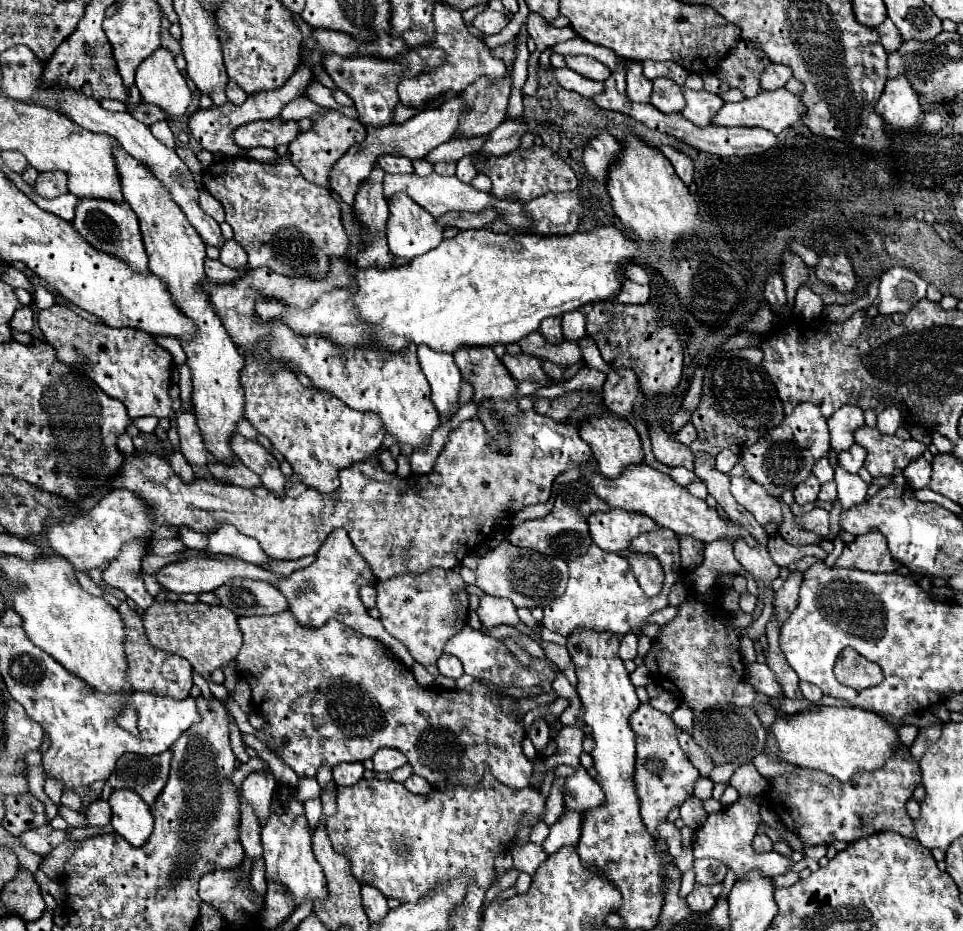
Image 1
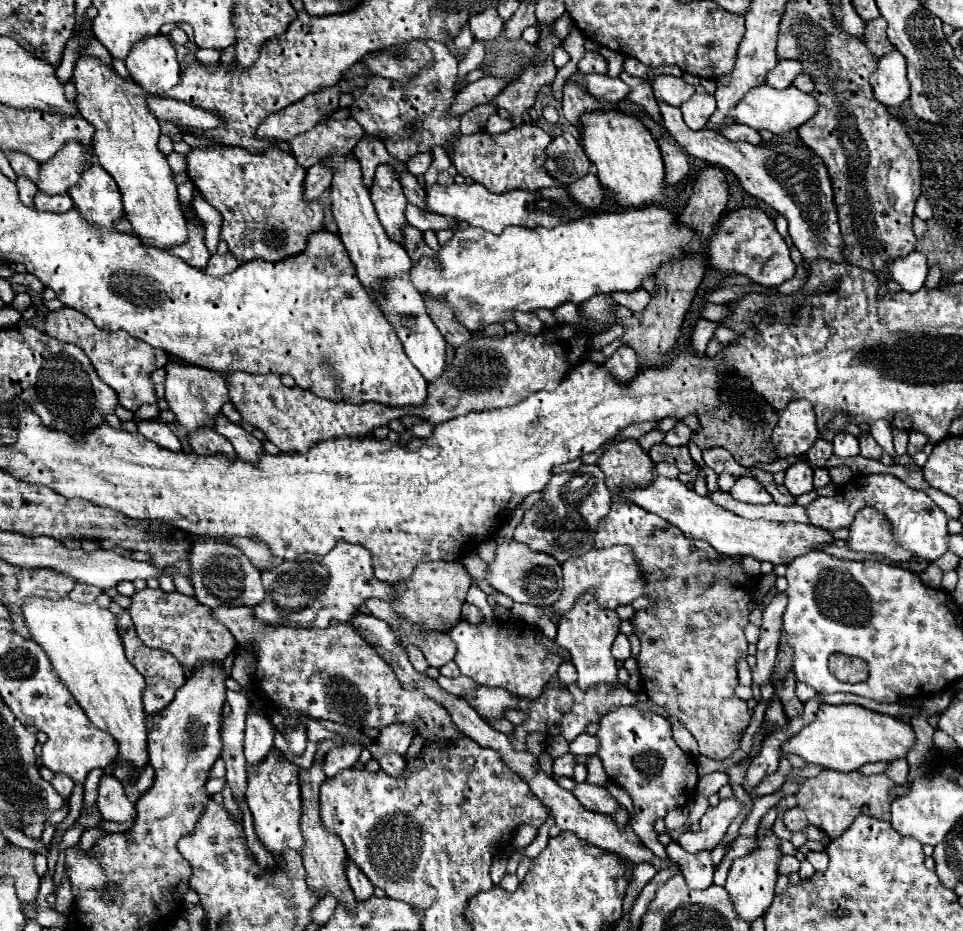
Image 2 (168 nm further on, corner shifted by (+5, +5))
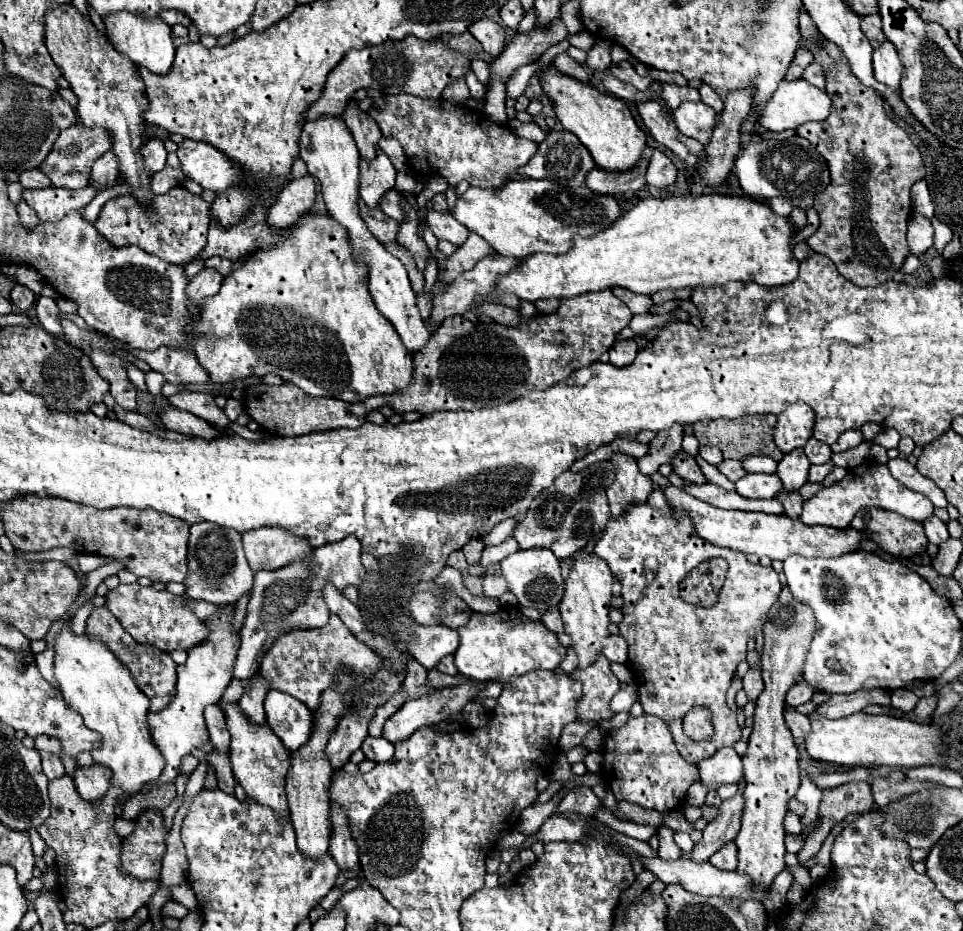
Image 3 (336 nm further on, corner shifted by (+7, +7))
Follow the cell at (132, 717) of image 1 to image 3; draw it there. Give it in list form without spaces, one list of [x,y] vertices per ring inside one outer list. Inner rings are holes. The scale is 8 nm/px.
[[[62,628],[54,638],[54,652],[54,674],[66,704],[82,716],[86,728],[100,734],[102,746],[92,750],[94,762],[112,770],[110,784],[122,788],[124,794],[134,796],[144,792],[148,784],[160,778],[164,768],[162,754],[146,724],[148,698],[100,640],[86,634],[76,636],[70,628]]]

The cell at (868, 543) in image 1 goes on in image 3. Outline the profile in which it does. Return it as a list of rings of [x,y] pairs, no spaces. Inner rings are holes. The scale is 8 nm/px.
[[[864,508],[854,516],[852,528],[866,528],[872,540],[896,558],[912,558],[916,554],[922,554],[928,546],[928,538],[920,522],[908,520],[888,510]]]

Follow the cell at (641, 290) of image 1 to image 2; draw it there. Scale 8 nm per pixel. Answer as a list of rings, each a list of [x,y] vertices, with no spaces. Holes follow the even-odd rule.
[[[638,288],[634,292],[616,292],[616,294],[612,294],[612,300],[620,306],[626,306],[626,308],[638,312],[638,310],[646,308],[646,304],[650,300],[650,294],[644,288]]]

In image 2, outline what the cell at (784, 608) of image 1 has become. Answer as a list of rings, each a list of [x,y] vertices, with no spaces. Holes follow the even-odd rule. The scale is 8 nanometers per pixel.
[[[784,592],[774,594],[770,604],[764,608],[764,622],[760,626],[760,640],[758,640],[758,654],[756,654],[756,668],[752,668],[754,684],[762,686],[764,682],[770,682],[776,654],[778,654],[778,642],[782,632],[782,614],[786,610],[788,596]]]

